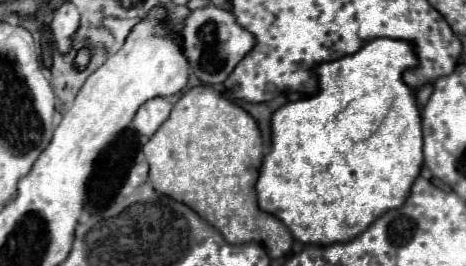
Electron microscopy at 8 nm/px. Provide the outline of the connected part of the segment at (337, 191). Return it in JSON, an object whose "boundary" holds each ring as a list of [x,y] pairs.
{"boundary":[[[390,38],[370,40],[356,54],[344,56],[344,58],[334,60],[334,62],[326,62],[326,64],[316,68],[316,74],[318,74],[318,80],[320,80],[320,90],[318,90],[316,96],[312,96],[308,100],[300,100],[300,102],[288,102],[286,106],[282,106],[280,110],[274,112],[274,116],[272,116],[272,148],[264,156],[260,176],[258,176],[258,182],[256,182],[258,204],[264,212],[270,212],[276,218],[280,218],[288,226],[288,230],[292,232],[292,236],[296,240],[306,242],[306,244],[322,244],[322,246],[334,244],[334,242],[346,242],[346,240],[352,240],[354,236],[362,234],[384,212],[388,212],[392,208],[400,208],[404,204],[404,200],[410,192],[410,186],[416,180],[416,176],[420,174],[420,168],[422,168],[422,162],[424,162],[424,158],[422,158],[420,110],[416,106],[414,92],[402,80],[402,72],[408,70],[408,68],[414,68],[416,62],[418,60],[416,60],[416,54],[414,54],[410,42],[390,40]]]}

